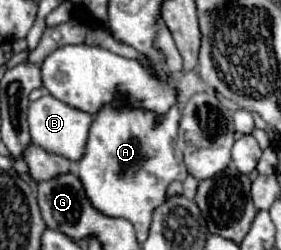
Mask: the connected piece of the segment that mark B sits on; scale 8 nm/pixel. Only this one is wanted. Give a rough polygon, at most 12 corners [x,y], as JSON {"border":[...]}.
{"border":[[52,95],[28,107],[36,147],[78,161],[92,115]]}

